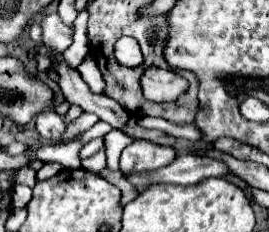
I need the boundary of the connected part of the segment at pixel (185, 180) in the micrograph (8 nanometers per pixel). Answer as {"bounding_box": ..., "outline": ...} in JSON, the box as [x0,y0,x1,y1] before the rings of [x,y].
{"bounding_box":[126,156,232,190],"outline":[[[178,156],[172,164],[158,168],[154,172],[142,172],[142,174],[130,174],[126,176],[138,190],[144,190],[150,184],[158,182],[170,182],[170,184],[198,184],[206,178],[232,178],[230,168],[226,162],[210,158],[210,156]]]}

